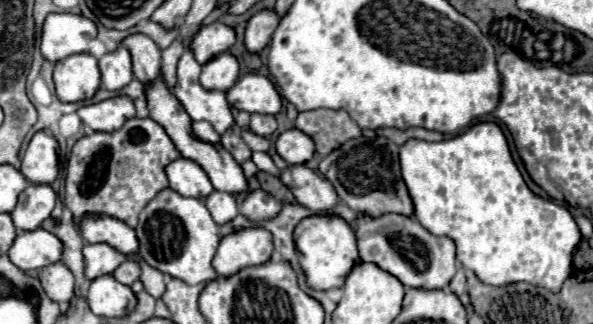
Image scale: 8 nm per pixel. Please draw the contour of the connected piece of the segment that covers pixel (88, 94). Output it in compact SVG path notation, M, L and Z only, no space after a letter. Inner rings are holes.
M88 53L68 55L54 65L54 85L60 101L92 99L100 87L98 61Z

